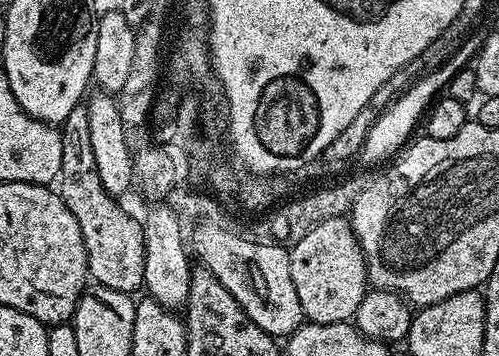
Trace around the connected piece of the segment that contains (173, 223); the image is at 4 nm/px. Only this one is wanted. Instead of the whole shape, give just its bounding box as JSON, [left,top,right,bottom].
[142,203,192,311]

